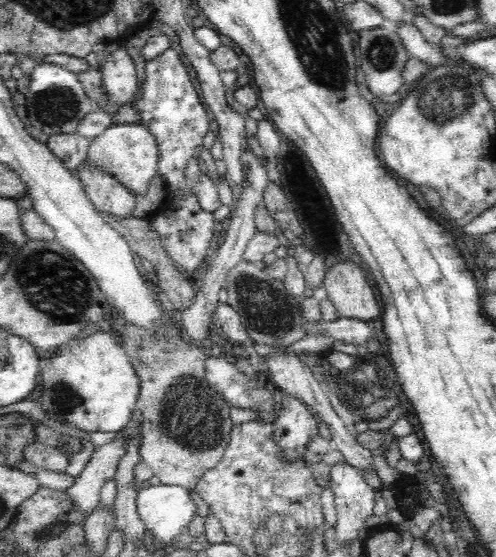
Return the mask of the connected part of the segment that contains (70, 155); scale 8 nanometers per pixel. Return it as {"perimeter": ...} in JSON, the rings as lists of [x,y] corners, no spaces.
{"perimeter":[[[77,131],[71,133],[48,135],[45,144],[51,149],[59,160],[68,168],[76,170],[83,160],[87,158],[91,140]]]}

